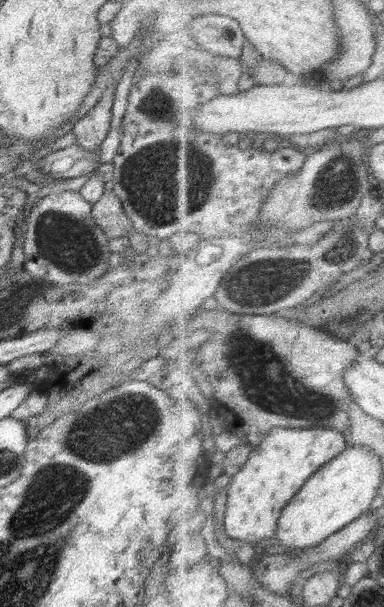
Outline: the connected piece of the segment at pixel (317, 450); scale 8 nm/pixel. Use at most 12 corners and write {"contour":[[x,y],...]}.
{"contour":[[271,429],[229,487],[227,535],[276,537],[291,500],[347,451],[337,429]]}

